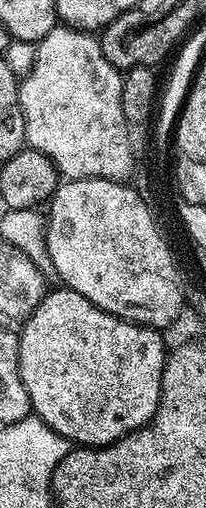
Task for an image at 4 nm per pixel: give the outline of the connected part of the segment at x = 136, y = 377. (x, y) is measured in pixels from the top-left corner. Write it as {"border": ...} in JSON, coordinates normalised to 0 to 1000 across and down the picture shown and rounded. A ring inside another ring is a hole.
{"border":[[[335,569],[248,571],[189,596],[189,604],[121,630],[126,659],[92,665],[97,679],[97,742],[117,750],[117,766],[136,766],[136,781],[160,815],[204,825],[272,852],[335,864],[345,874],[403,880],[515,880],[597,864],[631,848],[665,848],[670,843],[709,839],[728,823],[757,813],[777,789],[777,766],[786,764],[786,736],[796,719],[816,705],[816,683],[786,677],[786,667],[762,650],[743,644],[699,644],[631,634],[626,628],[583,628],[568,620],[534,620],[519,612],[490,612],[456,596],[432,596],[388,577]]]}

